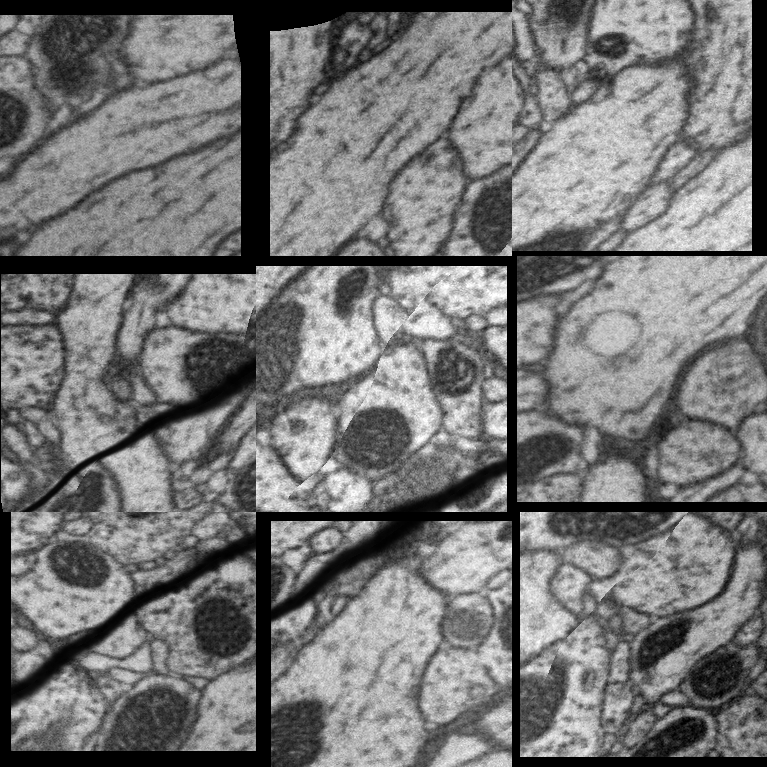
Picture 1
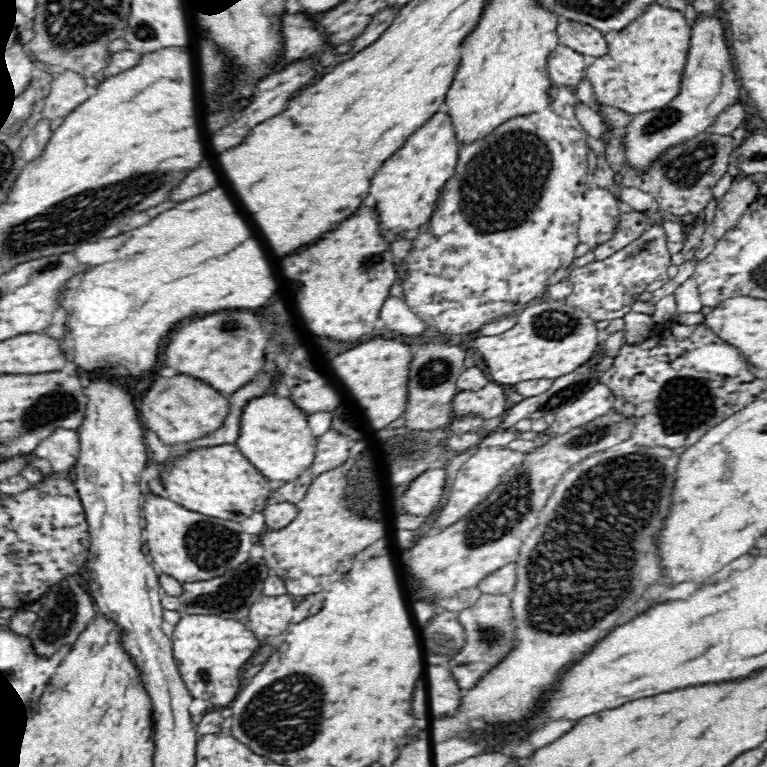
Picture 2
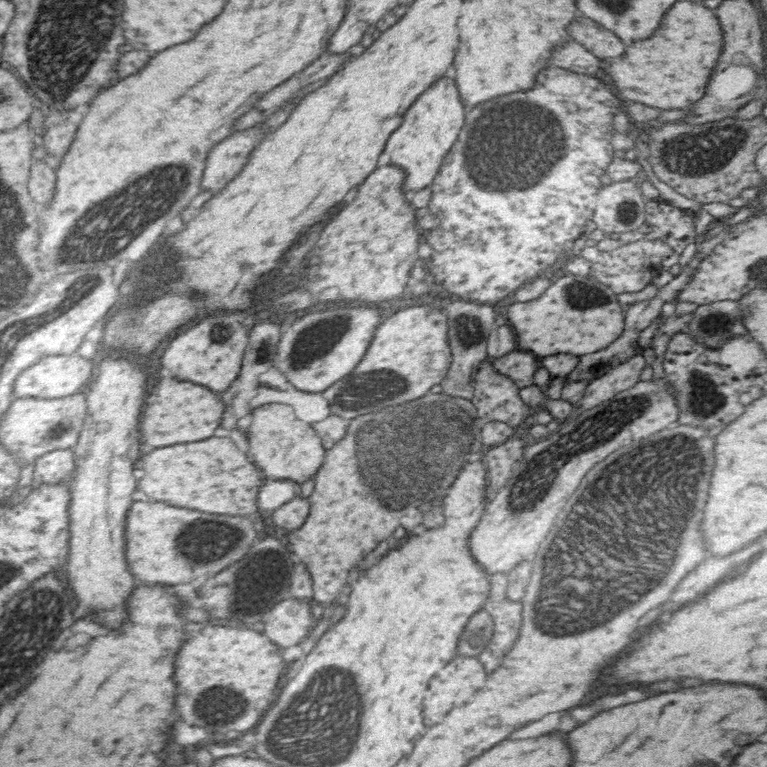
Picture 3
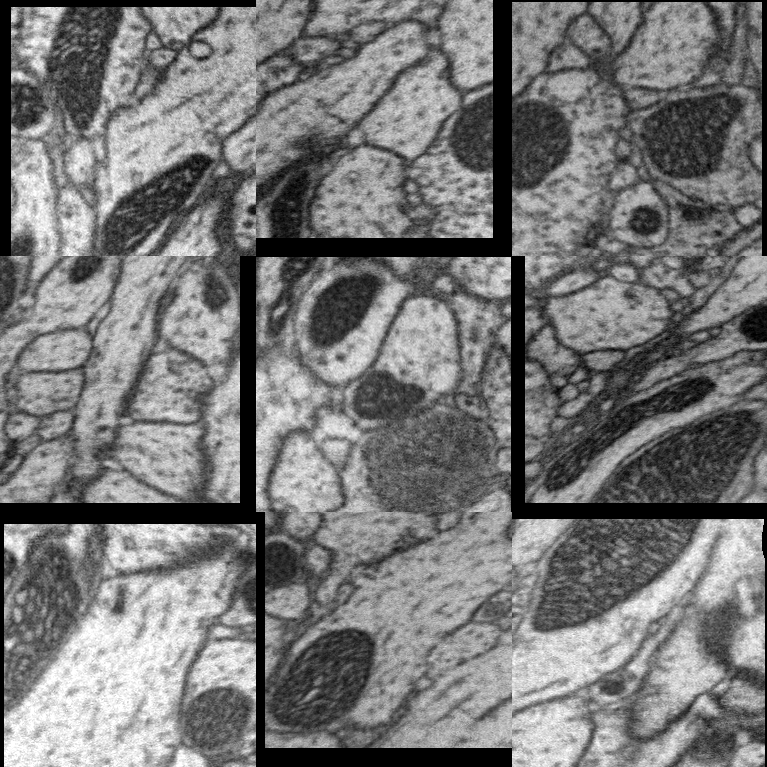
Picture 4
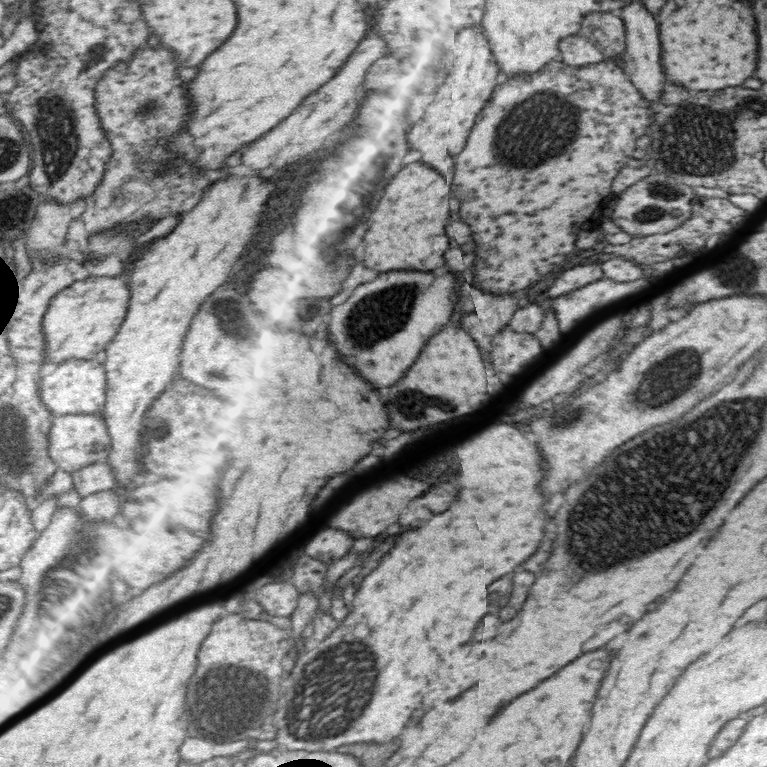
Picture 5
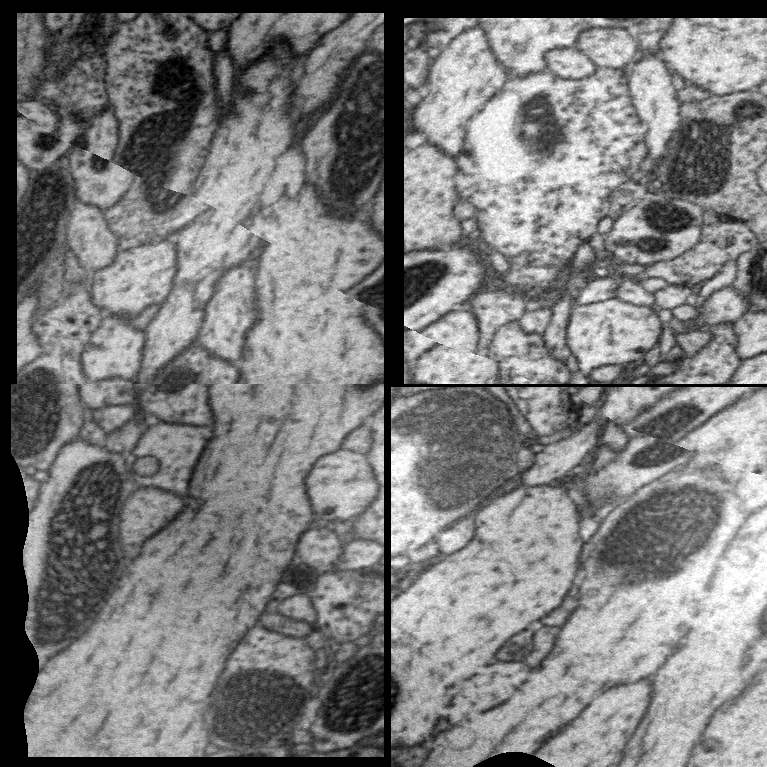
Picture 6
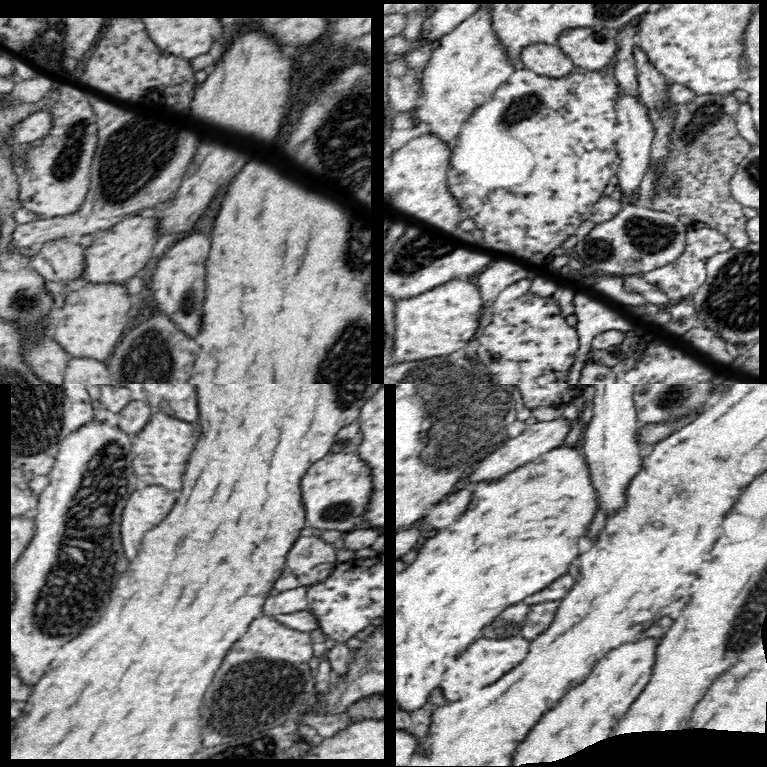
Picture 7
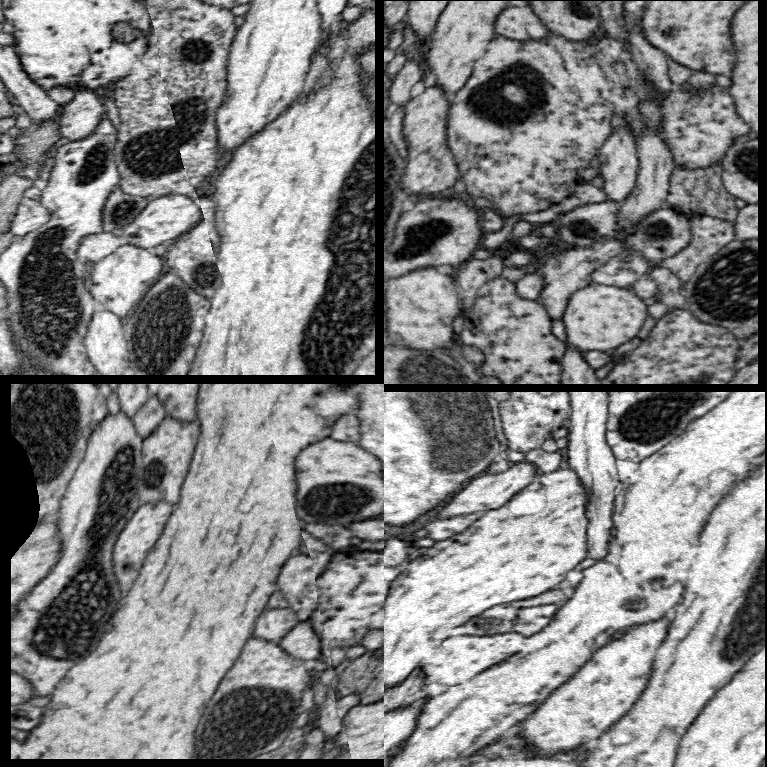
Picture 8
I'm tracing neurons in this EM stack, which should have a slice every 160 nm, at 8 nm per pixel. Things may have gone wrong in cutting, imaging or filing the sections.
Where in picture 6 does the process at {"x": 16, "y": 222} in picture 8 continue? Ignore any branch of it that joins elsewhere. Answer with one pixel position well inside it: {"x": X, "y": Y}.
{"x": 161, "y": 75}

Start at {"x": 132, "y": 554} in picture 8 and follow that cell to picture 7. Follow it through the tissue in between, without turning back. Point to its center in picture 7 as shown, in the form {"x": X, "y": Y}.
{"x": 146, "y": 508}

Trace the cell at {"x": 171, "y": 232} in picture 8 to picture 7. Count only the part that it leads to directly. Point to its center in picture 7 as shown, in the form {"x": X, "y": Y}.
{"x": 124, "y": 250}

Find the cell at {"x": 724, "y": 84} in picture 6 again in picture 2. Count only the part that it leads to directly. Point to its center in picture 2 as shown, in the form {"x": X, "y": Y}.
{"x": 645, "y": 67}

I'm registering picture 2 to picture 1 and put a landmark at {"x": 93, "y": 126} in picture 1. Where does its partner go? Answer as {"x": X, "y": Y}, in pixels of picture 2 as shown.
{"x": 596, "y": 652}

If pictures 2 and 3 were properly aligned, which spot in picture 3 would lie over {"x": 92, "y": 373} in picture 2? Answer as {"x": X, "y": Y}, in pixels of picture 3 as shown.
{"x": 94, "y": 403}

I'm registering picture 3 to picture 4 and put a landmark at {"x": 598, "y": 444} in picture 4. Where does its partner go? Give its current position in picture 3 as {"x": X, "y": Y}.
{"x": 569, "y": 450}

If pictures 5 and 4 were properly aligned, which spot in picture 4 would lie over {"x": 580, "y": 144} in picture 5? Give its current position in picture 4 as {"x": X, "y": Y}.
{"x": 569, "y": 149}

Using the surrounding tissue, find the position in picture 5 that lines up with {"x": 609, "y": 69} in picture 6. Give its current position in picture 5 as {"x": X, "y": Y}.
{"x": 609, "y": 54}

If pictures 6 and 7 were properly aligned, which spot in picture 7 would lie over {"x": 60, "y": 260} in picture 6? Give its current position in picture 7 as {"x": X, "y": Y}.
{"x": 15, "y": 251}

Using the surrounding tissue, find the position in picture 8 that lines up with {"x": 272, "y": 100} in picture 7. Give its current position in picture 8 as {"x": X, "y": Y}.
{"x": 304, "y": 48}

